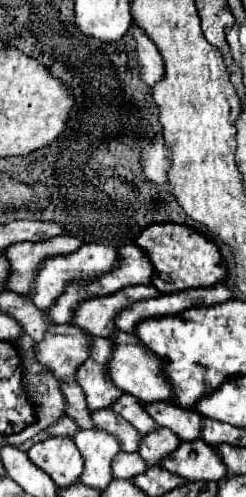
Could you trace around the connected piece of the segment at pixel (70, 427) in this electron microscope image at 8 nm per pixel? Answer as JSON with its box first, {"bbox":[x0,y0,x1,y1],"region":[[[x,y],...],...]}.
{"bbox":[18,417,80,451],"region":[[[64,417],[64,419],[60,419],[60,423],[56,423],[56,427],[48,429],[48,431],[40,431],[40,435],[36,435],[30,441],[22,443],[18,449],[20,451],[28,451],[38,441],[44,441],[44,439],[50,439],[50,437],[74,437],[78,431],[80,431],[78,423],[74,419],[70,419],[70,417]]]}

